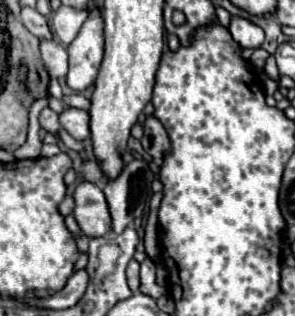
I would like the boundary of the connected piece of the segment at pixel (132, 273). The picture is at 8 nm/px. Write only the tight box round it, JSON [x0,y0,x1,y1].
[127,260,139,292]

